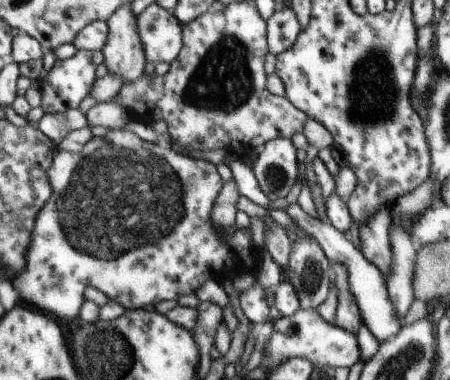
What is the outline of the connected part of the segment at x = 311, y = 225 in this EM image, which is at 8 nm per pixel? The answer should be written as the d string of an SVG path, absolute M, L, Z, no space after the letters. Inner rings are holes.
M293 202L284 211L297 222L299 228L307 235L311 235L318 240L322 246L326 257L331 264L343 265L348 272L349 290L355 297L355 302L360 310L362 322L371 331L371 334L380 342L395 338L404 325L402 320L396 313L394 302L388 293L386 278L383 276L382 270L377 268L375 264L369 262L363 253L342 233L337 230L332 224L322 222L318 218L313 218L297 203Z

